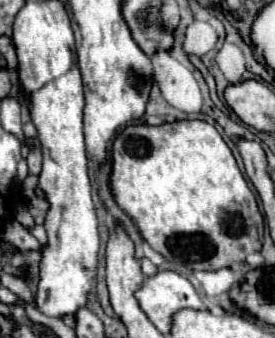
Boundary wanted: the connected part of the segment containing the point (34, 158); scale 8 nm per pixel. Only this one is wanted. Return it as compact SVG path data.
M35 145L27 157L27 165L29 165L29 175L39 175L41 173L41 149L39 145Z

